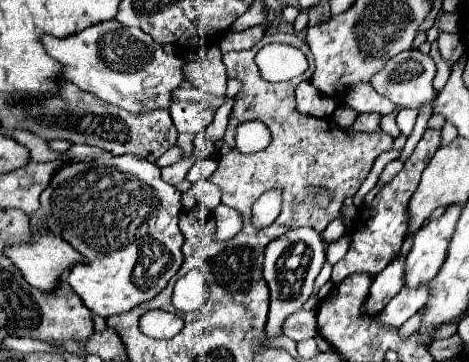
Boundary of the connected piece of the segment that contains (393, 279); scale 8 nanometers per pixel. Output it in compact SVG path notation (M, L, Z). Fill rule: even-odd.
M404 258L392 260L372 282L364 302L364 314L376 316L404 286Z

